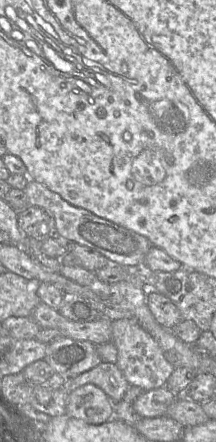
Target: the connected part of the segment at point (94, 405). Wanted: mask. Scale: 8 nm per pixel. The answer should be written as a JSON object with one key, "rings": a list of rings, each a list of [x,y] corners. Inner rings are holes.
{"rings":[[[86,384],[68,396],[66,415],[89,424],[100,425],[114,417],[114,404],[101,388]]]}

